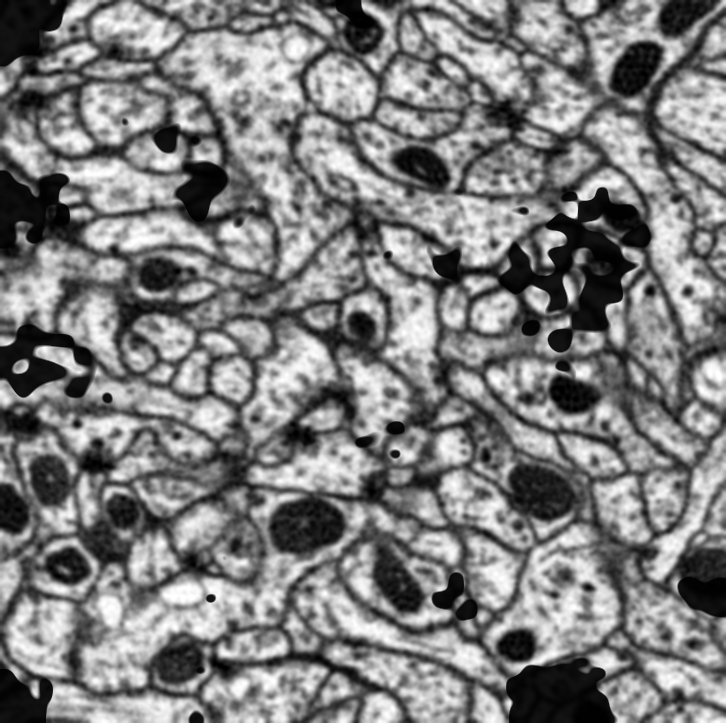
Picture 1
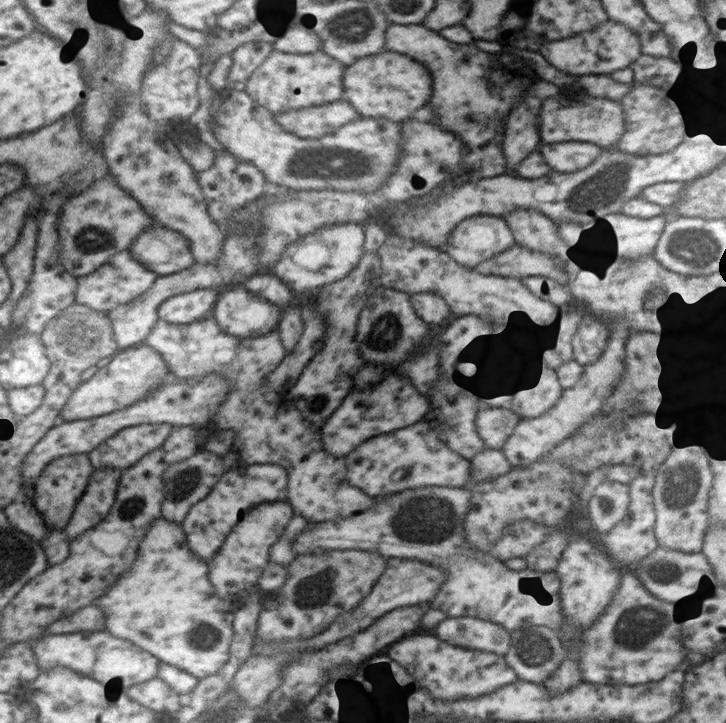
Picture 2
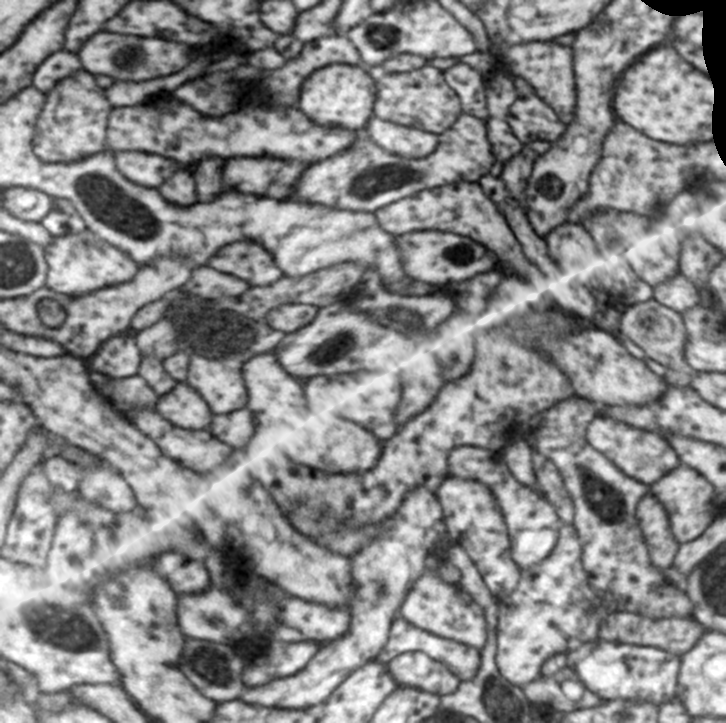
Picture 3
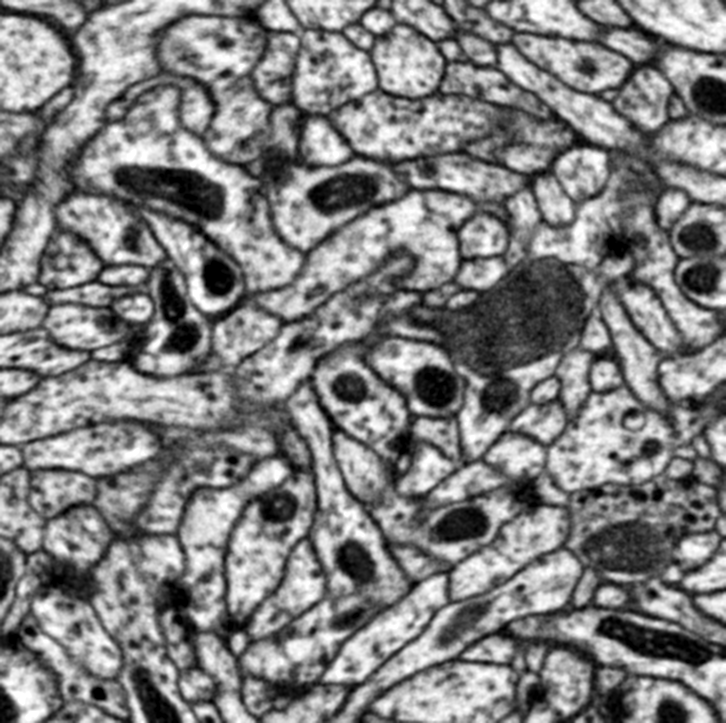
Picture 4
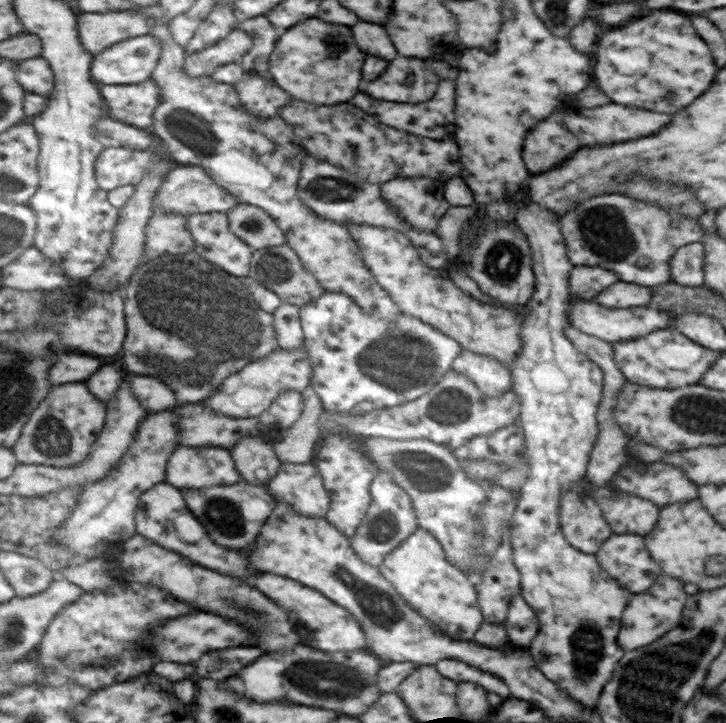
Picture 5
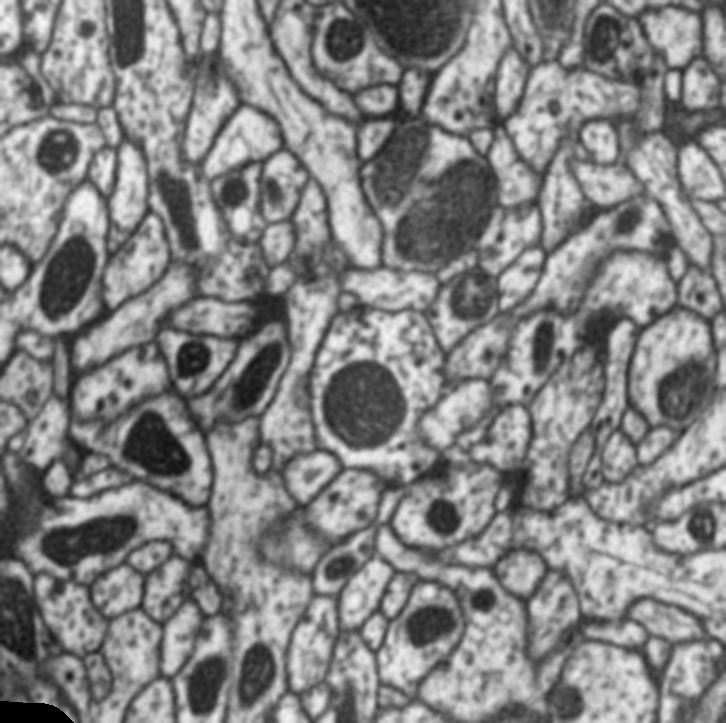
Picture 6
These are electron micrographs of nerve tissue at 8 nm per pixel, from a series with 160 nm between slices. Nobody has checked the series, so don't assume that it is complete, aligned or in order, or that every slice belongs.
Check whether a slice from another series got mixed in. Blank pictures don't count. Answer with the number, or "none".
none

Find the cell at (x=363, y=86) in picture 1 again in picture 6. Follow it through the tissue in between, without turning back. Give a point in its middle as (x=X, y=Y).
(x=679, y=395)

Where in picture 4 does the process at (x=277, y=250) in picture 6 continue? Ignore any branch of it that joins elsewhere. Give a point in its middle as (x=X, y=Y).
(x=513, y=339)

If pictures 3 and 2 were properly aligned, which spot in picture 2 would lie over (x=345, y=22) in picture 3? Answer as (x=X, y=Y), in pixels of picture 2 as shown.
(x=387, y=4)

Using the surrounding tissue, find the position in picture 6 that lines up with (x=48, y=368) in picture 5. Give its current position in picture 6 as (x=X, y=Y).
(x=421, y=50)

